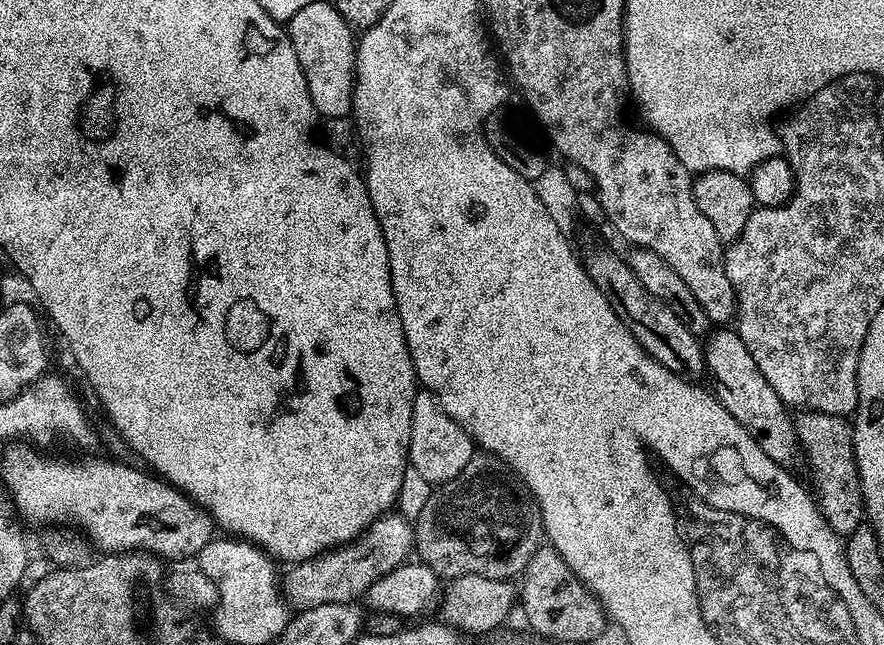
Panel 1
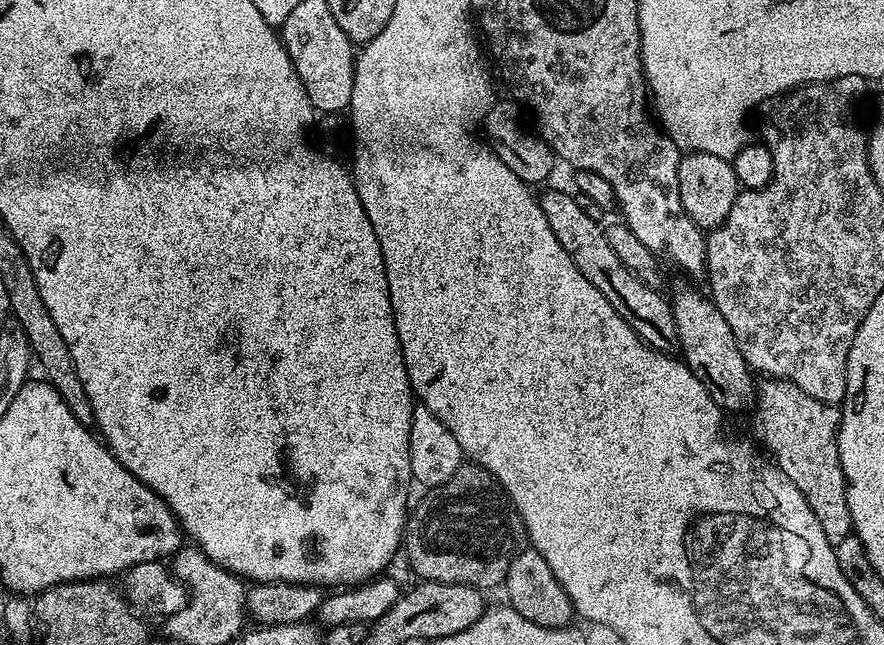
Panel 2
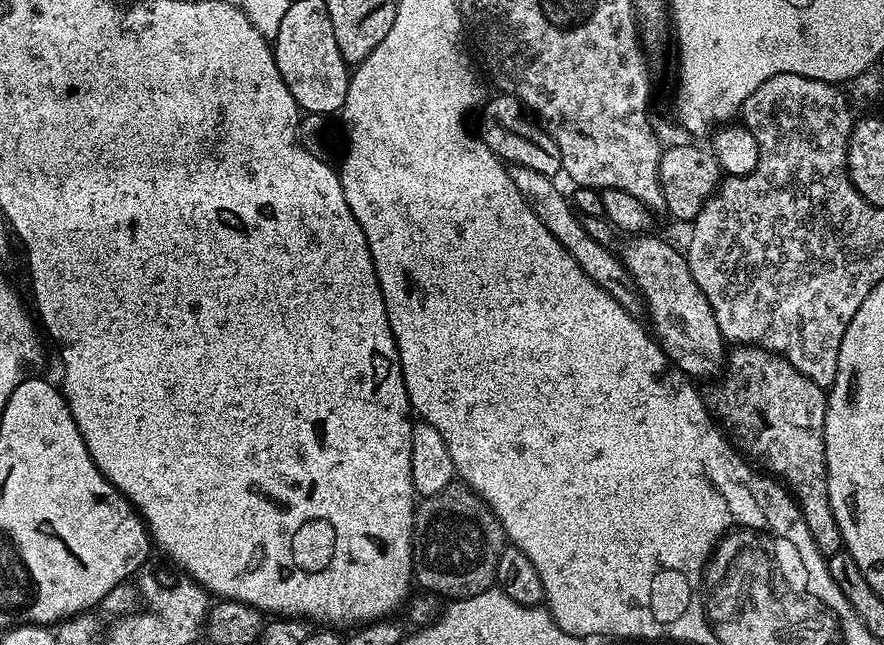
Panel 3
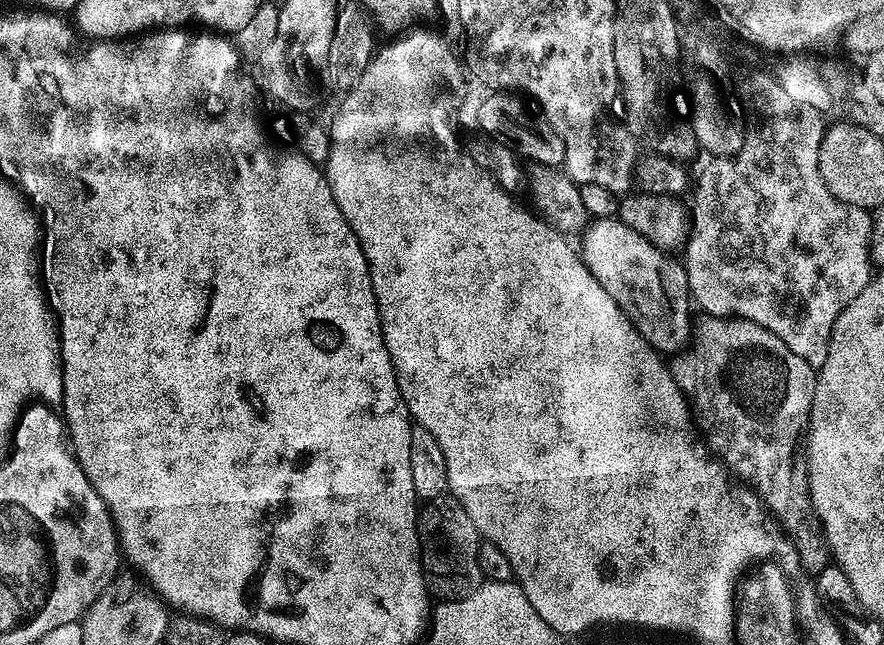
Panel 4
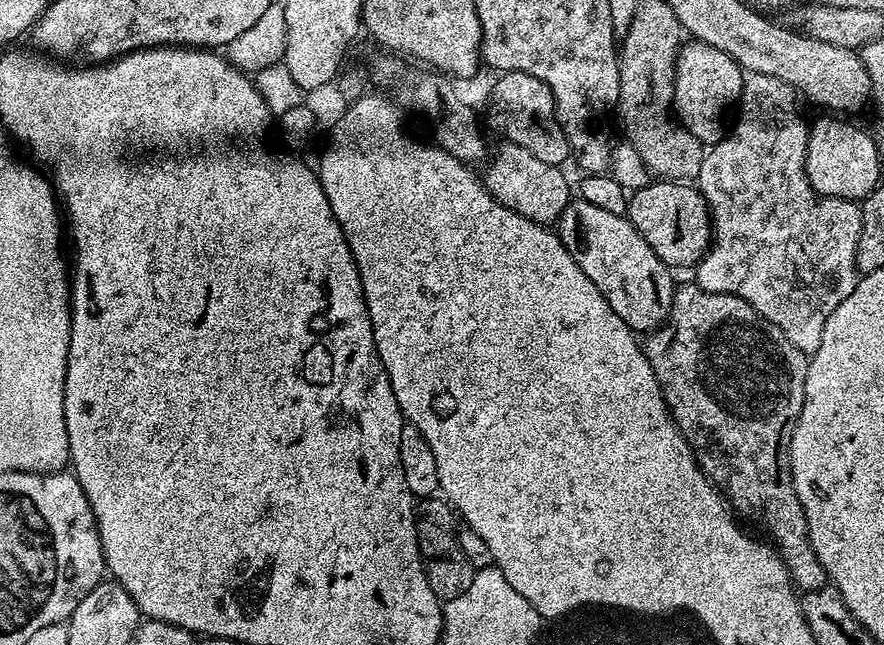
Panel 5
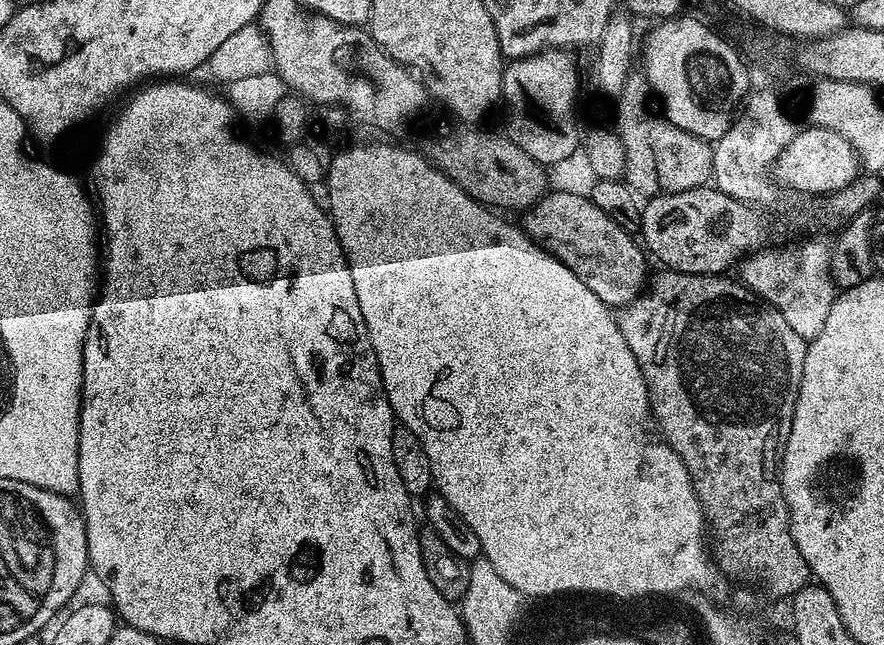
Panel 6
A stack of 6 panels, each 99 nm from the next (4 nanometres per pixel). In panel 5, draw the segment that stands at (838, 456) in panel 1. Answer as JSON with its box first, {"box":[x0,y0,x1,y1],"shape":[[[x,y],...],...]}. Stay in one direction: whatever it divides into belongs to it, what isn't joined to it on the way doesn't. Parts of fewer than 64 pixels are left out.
{"box":[642,282,829,593],"shape":[[[689,282],[689,284],[684,285],[681,283],[677,287],[676,297],[672,300],[672,309],[668,311],[667,321],[643,341],[642,347],[650,366],[654,366],[654,374],[660,383],[660,389],[664,395],[666,406],[672,415],[672,420],[688,440],[692,451],[696,453],[696,461],[699,462],[704,475],[712,481],[715,487],[720,489],[725,501],[741,517],[743,517],[742,515],[749,516],[754,523],[761,524],[772,535],[770,537],[771,543],[784,559],[784,565],[788,567],[788,572],[792,576],[792,583],[796,585],[801,593],[813,592],[825,587],[829,583],[829,578],[822,566],[822,562],[818,562],[818,554],[814,554],[814,546],[810,542],[806,514],[802,510],[802,502],[798,502],[798,494],[794,490],[790,454],[788,453],[790,450],[790,438],[794,434],[794,426],[798,422],[798,414],[802,414],[802,402],[804,401],[804,391],[806,390],[806,374],[808,373],[809,361],[806,353],[798,350],[798,346],[794,346],[794,342],[790,342],[790,338],[786,338],[786,334],[782,334],[782,330],[778,330],[778,326],[774,326],[774,322],[762,318],[758,314],[758,310],[754,310],[754,306],[750,306],[750,302],[746,302],[729,292],[726,294],[707,292],[706,289],[695,282]]]}

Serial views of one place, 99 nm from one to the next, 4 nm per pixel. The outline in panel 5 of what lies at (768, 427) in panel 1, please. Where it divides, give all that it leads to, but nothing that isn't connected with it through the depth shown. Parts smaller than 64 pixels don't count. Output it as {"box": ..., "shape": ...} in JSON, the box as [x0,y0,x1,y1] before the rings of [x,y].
{"box":[558,198,677,334],"shape":[[[576,198],[565,206],[559,218],[558,235],[570,250],[574,262],[578,262],[582,274],[598,286],[614,314],[629,324],[633,332],[648,334],[667,321],[677,290],[677,285],[672,284],[673,269],[650,250],[646,238],[638,234],[627,216],[609,214]]]}

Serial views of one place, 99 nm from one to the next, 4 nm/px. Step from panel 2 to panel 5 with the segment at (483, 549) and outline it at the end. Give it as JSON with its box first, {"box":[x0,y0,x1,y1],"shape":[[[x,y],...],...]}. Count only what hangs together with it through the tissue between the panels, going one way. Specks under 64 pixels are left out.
{"box":[416,498,474,602],"shape":[[[428,498],[421,503],[424,505],[416,508],[416,533],[430,590],[434,590],[434,594],[441,602],[447,602],[458,598],[458,594],[466,594],[466,590],[470,590],[474,569],[460,545],[457,513],[451,504],[447,502],[439,504],[438,501],[436,498]]]}

